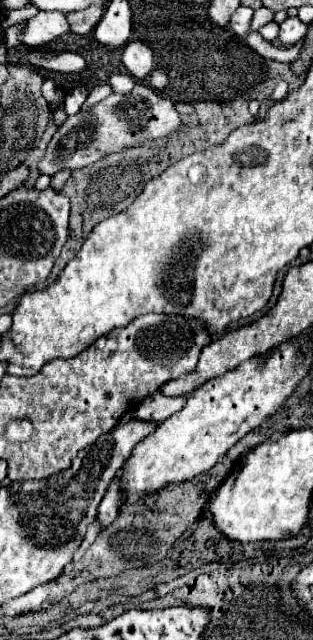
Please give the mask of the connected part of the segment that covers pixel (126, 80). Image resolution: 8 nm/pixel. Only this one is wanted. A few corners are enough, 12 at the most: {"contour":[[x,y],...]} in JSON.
{"contour":[[112,75],[108,79],[112,93],[128,93],[136,85],[130,75]]}

